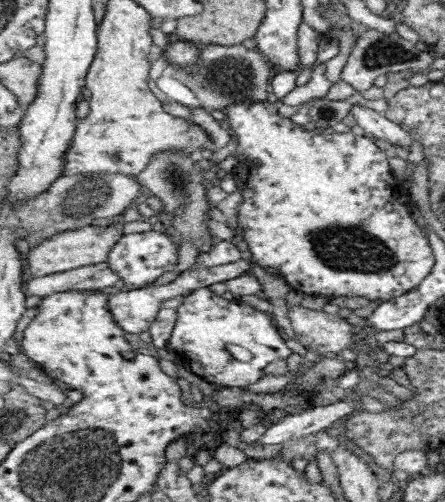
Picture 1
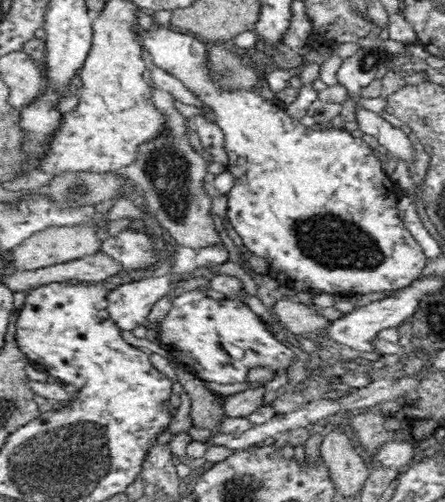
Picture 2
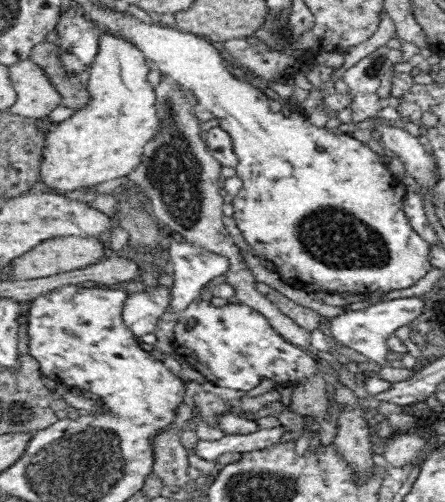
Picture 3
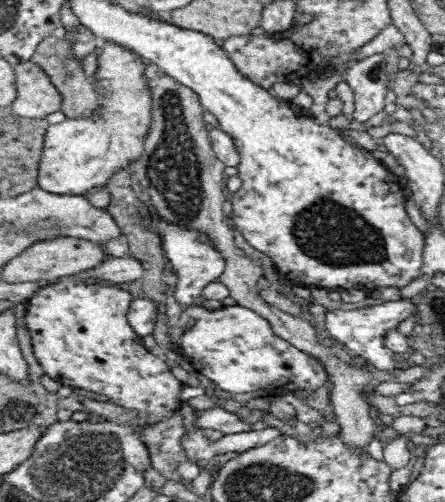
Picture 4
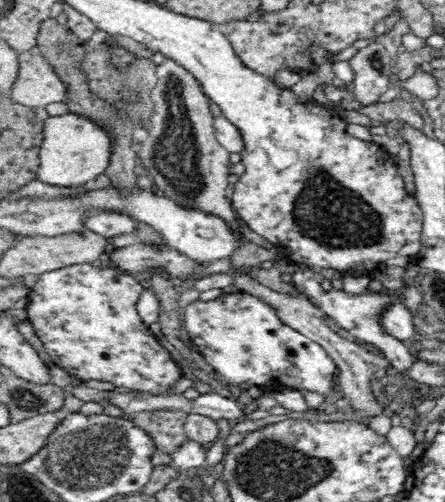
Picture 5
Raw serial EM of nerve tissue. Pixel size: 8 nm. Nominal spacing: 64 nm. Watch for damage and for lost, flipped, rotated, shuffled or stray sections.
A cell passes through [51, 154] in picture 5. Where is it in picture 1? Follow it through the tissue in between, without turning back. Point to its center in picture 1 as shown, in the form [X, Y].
[127, 126]

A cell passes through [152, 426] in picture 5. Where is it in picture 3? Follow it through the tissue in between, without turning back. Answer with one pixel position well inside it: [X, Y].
[171, 457]

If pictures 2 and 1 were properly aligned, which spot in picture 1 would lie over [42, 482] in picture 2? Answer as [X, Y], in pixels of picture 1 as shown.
[55, 488]

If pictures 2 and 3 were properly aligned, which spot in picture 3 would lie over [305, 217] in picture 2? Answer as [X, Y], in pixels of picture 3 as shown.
[313, 219]

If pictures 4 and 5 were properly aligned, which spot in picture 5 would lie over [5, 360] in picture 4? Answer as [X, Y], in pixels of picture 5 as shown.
[10, 351]

